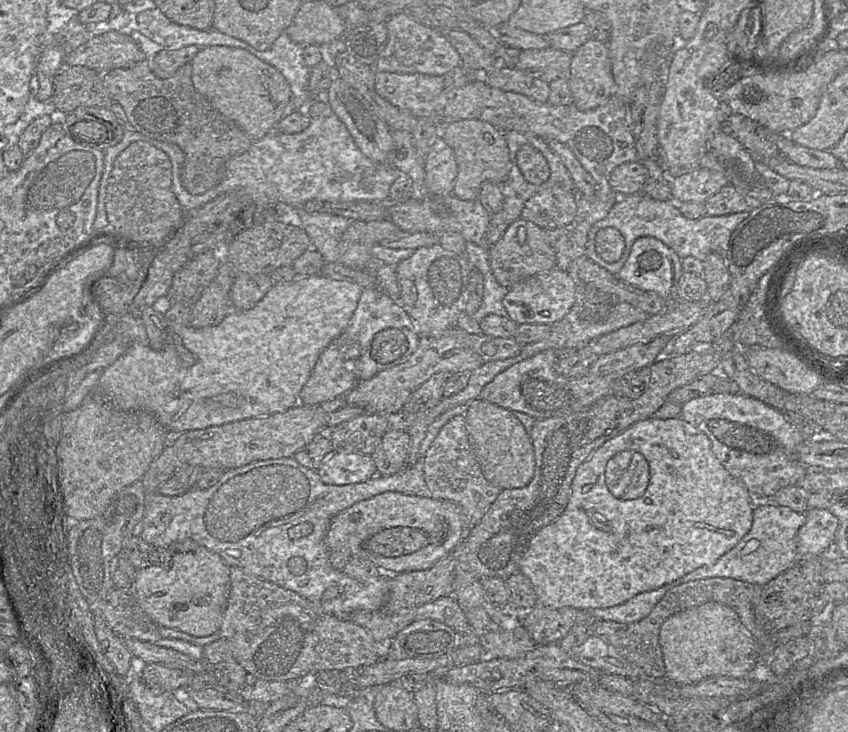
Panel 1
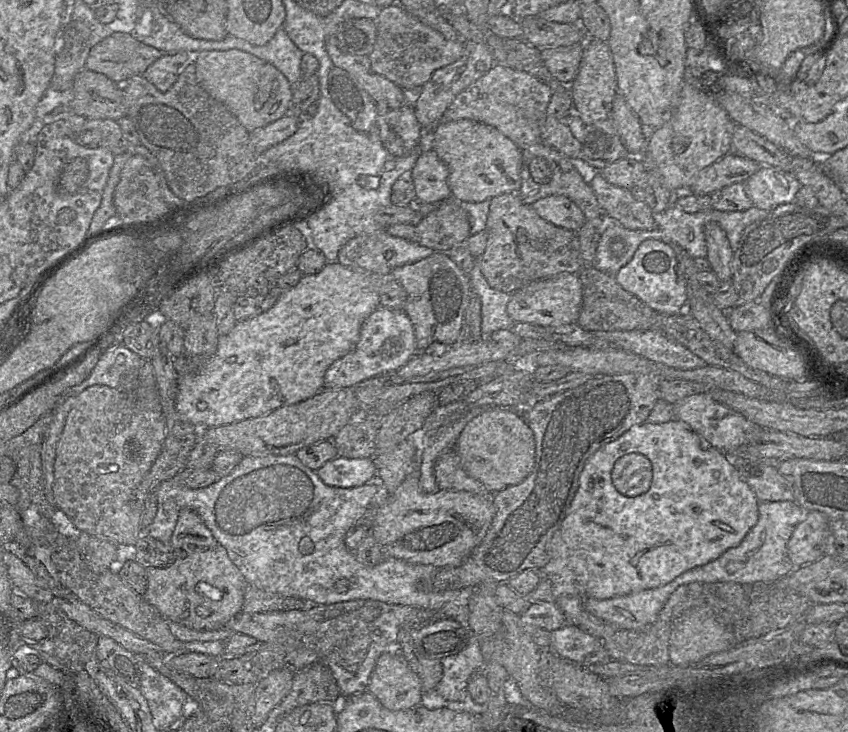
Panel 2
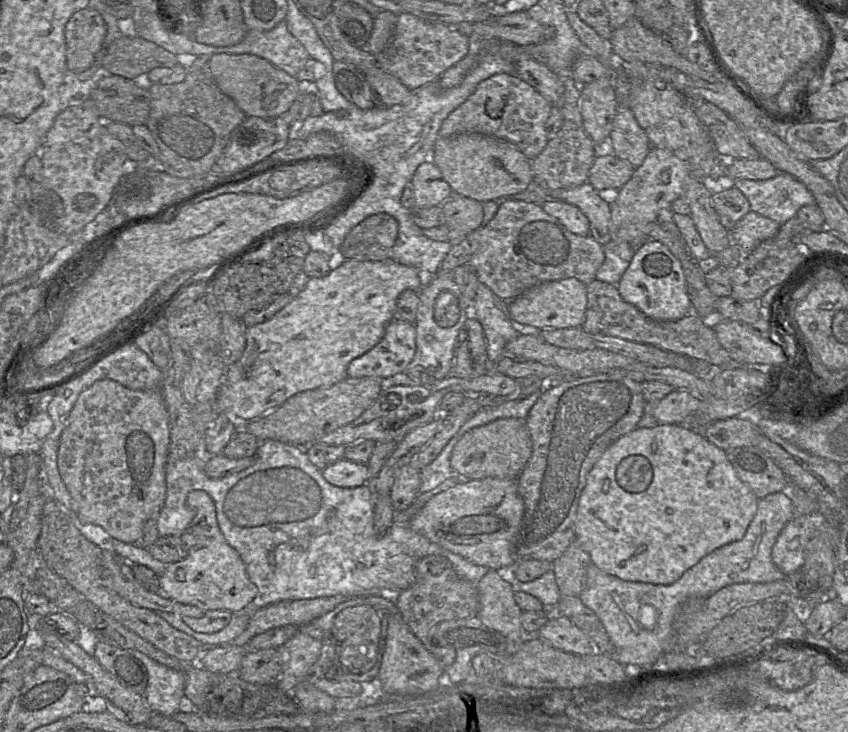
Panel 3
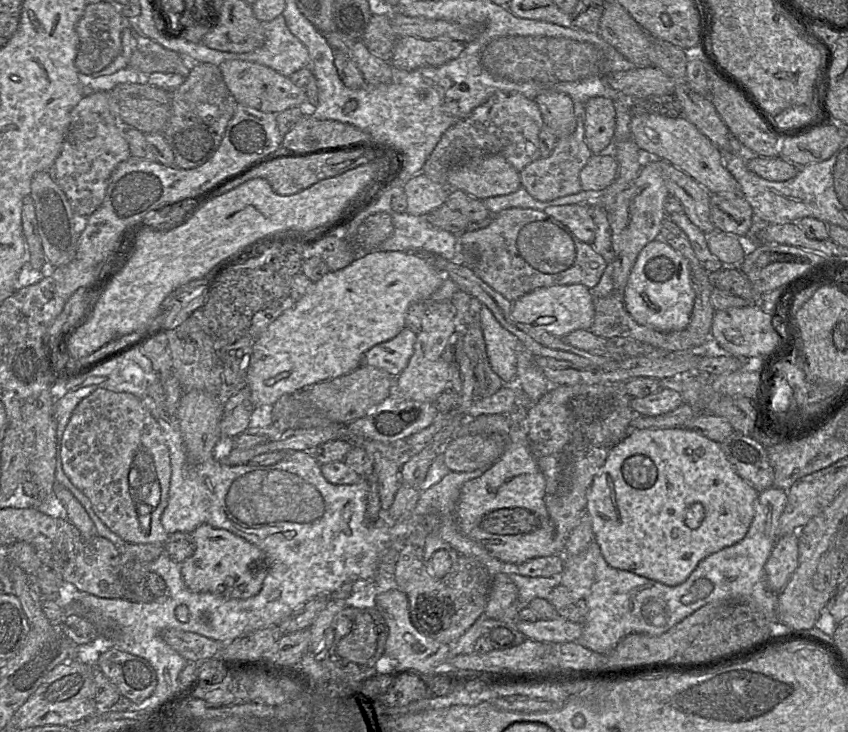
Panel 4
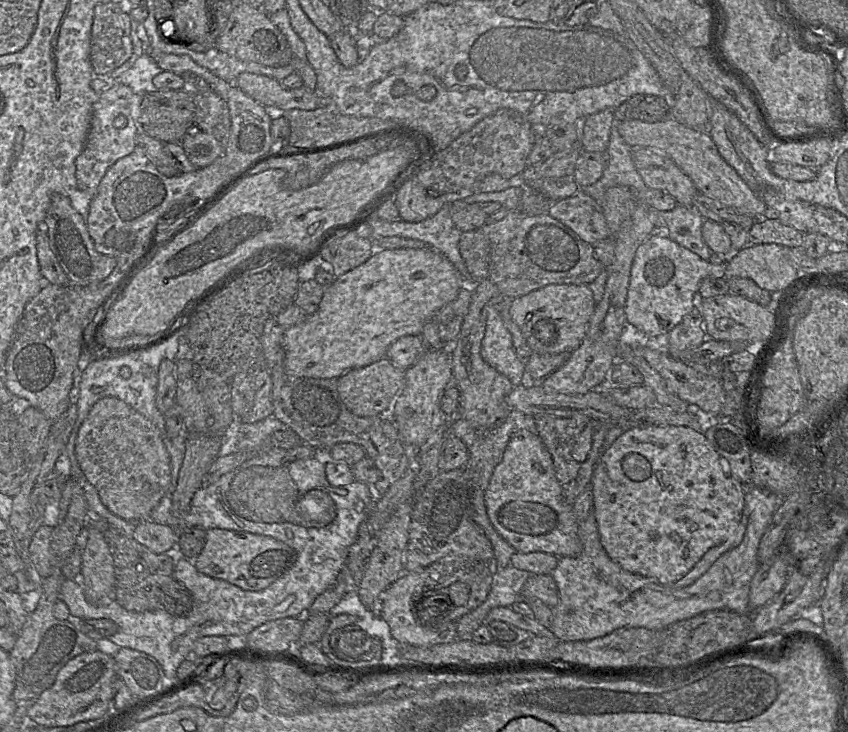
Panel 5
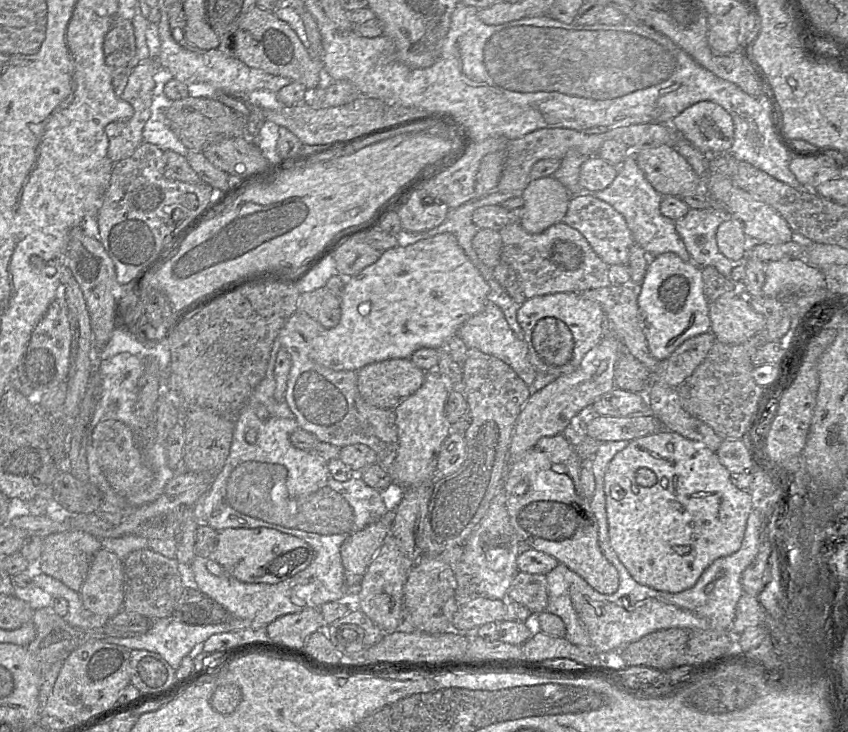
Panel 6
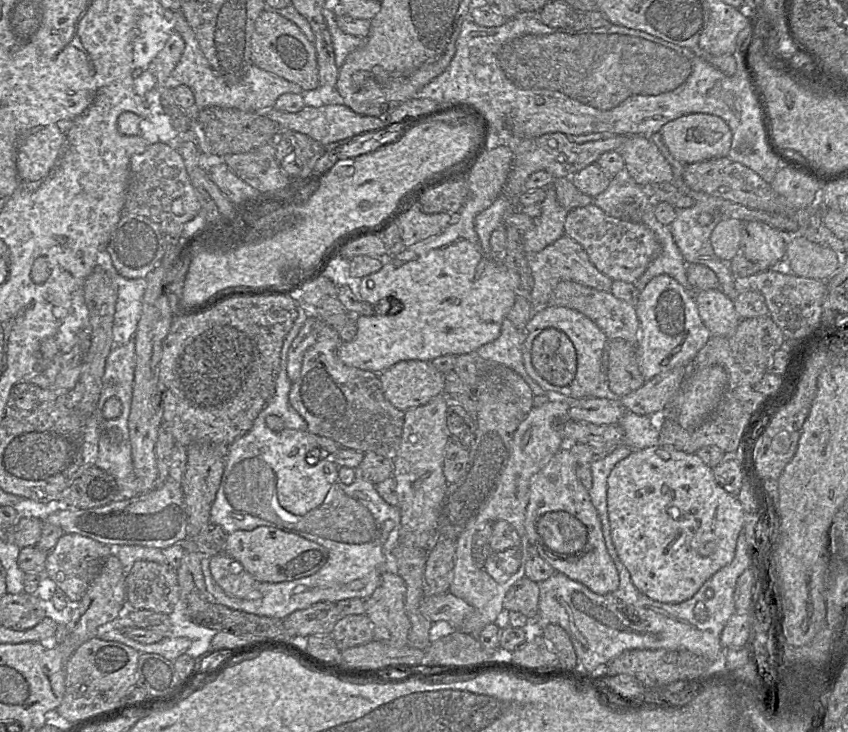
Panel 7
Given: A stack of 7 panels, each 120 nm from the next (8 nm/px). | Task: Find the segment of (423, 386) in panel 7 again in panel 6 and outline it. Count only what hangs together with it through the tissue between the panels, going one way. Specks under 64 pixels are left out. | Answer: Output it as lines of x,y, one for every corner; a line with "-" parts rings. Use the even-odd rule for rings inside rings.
393,358
357,370
357,387
369,405
395,409
421,387
425,374
411,359

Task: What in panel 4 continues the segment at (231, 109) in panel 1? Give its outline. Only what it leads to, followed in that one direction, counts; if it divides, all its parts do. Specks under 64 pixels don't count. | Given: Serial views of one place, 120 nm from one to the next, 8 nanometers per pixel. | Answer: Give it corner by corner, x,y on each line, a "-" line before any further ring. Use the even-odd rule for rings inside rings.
228,60
218,66
224,82
237,103
273,114
281,113
291,107
299,107
306,103
304,88
294,85
289,77
275,70
249,61

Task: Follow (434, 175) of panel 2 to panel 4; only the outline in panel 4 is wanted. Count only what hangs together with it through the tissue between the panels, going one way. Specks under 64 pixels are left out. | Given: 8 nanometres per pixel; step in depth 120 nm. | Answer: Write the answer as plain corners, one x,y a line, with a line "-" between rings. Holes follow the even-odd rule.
420,173
404,184
403,191
407,196
406,212
427,215
446,203
450,189

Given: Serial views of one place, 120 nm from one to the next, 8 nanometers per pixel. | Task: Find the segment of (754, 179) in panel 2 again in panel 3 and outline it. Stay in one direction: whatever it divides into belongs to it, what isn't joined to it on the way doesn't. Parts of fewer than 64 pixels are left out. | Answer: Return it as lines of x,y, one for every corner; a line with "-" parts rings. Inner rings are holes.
781,172
767,180
740,179
731,181
726,180
726,177
716,177
711,181
711,185
712,188
715,186
734,186
747,199
750,211
776,222
778,228
789,219
796,217
801,207
815,204
813,195
800,181

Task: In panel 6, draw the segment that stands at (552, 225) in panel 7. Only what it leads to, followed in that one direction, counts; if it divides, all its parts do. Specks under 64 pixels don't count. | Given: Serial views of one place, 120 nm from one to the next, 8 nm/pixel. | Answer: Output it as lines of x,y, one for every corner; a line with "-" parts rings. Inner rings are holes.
553,176
531,180
521,196
524,214
519,223
530,234
540,234
562,222
572,197

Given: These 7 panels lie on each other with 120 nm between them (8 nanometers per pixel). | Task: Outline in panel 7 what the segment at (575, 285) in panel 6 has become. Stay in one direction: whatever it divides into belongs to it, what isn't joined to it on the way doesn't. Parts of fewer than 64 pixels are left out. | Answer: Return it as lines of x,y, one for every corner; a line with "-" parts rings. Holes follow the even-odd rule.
567,234
537,253
527,253
527,262
534,277
530,297
536,306
548,305
555,287
561,281
573,281
603,291
609,291
614,282
597,269
582,245

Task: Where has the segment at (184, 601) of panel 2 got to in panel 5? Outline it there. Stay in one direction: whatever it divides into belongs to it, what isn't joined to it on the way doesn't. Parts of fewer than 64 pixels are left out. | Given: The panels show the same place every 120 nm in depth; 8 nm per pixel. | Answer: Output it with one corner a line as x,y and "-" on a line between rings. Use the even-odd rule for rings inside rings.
210,529
205,545
193,560
196,569
212,578
224,580
243,590
261,591
287,572
297,559
296,551
274,538
244,531

